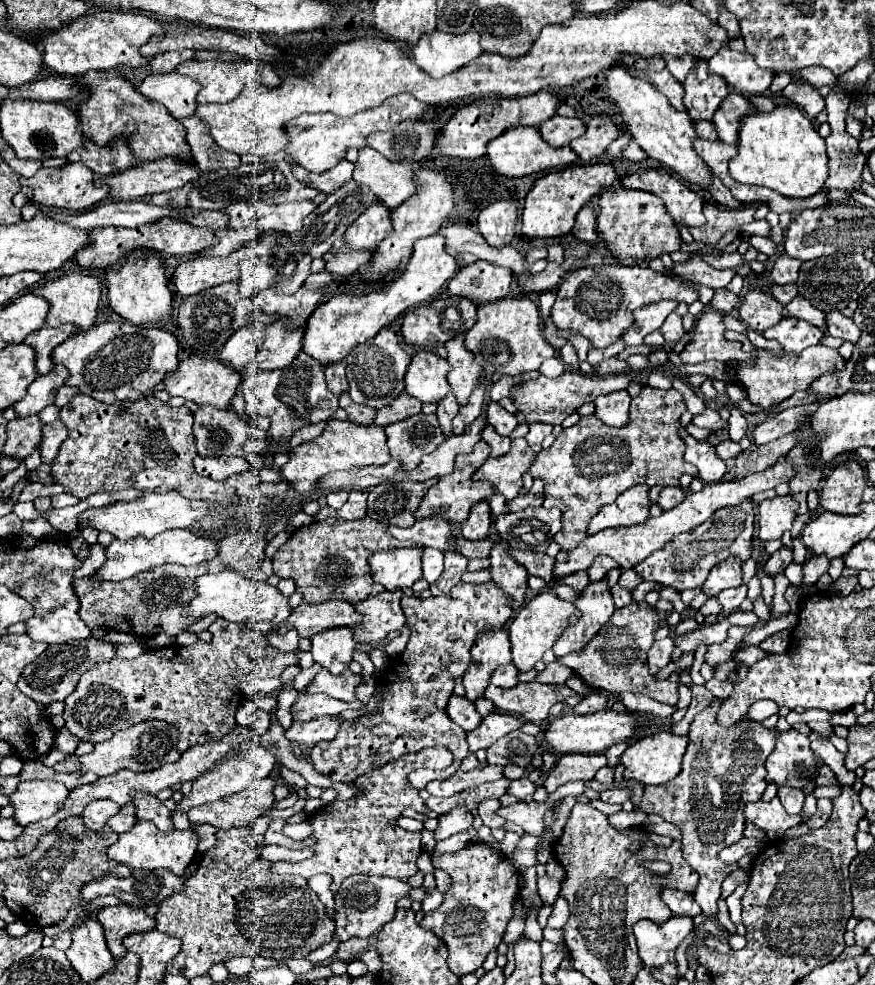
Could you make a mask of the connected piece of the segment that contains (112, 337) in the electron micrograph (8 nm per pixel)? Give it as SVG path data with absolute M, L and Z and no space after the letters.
M122 321L122 323L100 323L100 325L90 327L88 331L68 337L64 343L60 343L52 351L52 361L54 361L54 365L62 365L68 369L70 377L66 379L66 385L76 387L80 393L90 395L96 401L110 405L110 403L114 403L114 399L138 401L138 399L150 395L150 391L158 383L162 383L164 375L178 367L176 355L178 355L178 339L170 331L164 331L158 327L134 327L132 323Z

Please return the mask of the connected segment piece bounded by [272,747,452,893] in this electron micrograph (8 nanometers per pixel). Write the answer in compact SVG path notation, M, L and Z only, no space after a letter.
M430 747L414 755L404 755L394 763L386 763L370 775L362 775L360 779L356 779L356 785L360 787L360 791L364 791L362 795L356 795L348 801L334 801L322 807L316 815L312 815L310 825L314 827L312 835L316 837L316 845L312 849L316 851L316 855L300 863L278 861L272 865L272 871L280 875L302 875L306 879L316 873L330 873L334 879L334 893L350 875L384 875L406 881L418 871L416 859L422 853L420 833L408 833L400 827L394 827L390 819L400 817L402 811L410 805L422 805L416 789L408 783L410 771L420 767L446 769L448 765L452 765L450 751L446 751L446 747Z

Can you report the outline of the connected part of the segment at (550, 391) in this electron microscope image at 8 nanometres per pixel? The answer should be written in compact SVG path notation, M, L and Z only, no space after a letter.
M564 371L556 379L548 379L540 375L534 381L522 383L520 389L512 389L512 401L518 407L520 413L524 413L526 423L540 421L540 423L550 423L550 425L560 425L568 415L572 415L582 403L594 401L598 395L606 395L612 391L628 389L628 385L634 381L632 373L618 373L618 375L608 375L608 377L598 377L598 375L584 375L576 371Z

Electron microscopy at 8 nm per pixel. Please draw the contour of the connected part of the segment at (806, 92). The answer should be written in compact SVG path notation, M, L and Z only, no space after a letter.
M790 83L784 91L782 97L788 103L798 103L798 107L802 107L802 111L806 113L808 119L814 119L822 109L824 109L824 97L818 93L816 87L812 85L798 85L798 83Z

